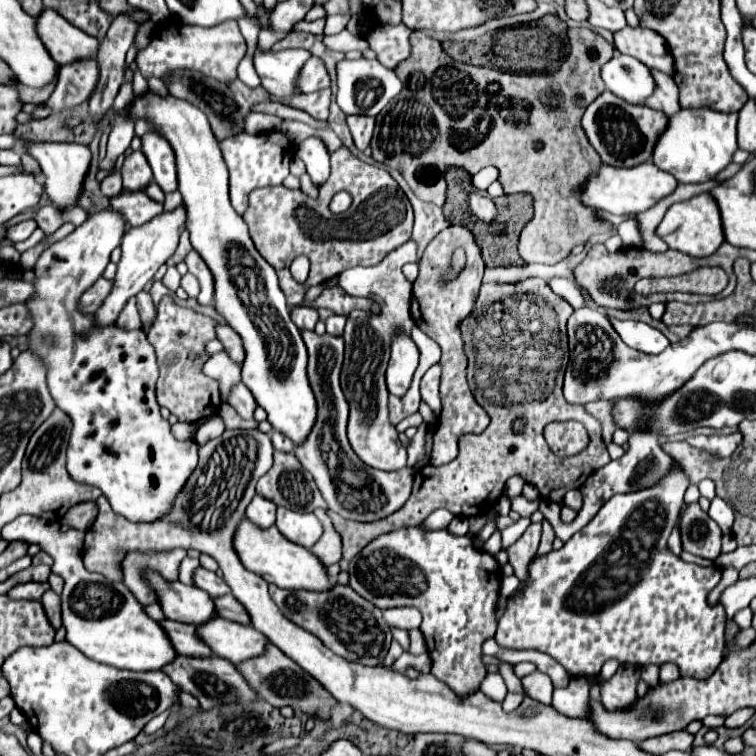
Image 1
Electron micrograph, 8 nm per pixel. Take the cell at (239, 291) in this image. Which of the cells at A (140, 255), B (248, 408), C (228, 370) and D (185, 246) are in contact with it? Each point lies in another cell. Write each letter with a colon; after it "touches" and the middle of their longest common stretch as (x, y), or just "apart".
A: touches (185, 214)
B: touches (250, 391)
C: touches (240, 373)
D: touches (189, 238)

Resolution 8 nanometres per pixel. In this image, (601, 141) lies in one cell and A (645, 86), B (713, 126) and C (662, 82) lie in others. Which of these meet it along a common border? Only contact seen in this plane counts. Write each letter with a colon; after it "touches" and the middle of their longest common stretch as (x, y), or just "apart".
A: touches (622, 98)
B: touches (658, 138)
C: touches (656, 109)

